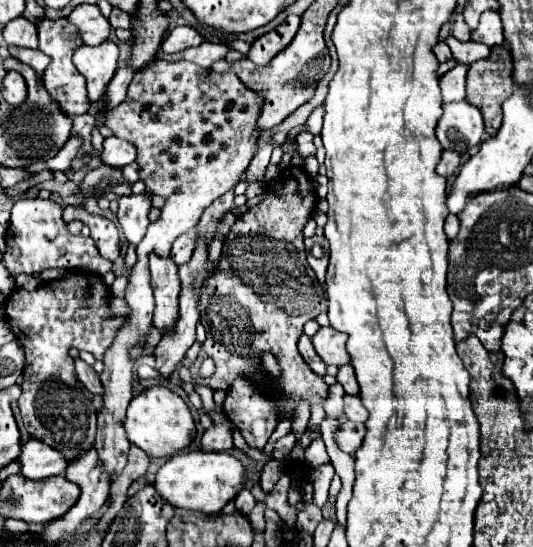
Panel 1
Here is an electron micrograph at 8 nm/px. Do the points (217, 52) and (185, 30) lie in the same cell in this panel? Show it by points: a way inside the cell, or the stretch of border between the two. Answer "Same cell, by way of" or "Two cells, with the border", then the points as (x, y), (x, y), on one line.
Two cells, with the border (160, 51), (169, 54), (180, 53), (180, 51), (185, 51), (186, 49), (201, 45), (205, 40)

